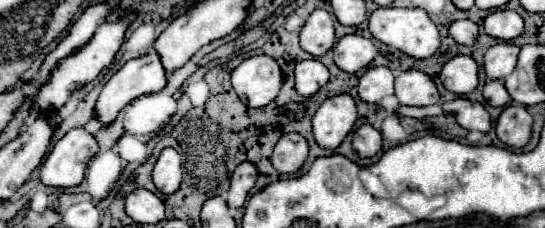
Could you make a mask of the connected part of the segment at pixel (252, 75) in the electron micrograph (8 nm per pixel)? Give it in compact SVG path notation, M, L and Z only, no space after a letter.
M265 54L243 60L231 72L233 90L249 108L263 108L273 102L281 90L281 82L283 72L279 64Z

